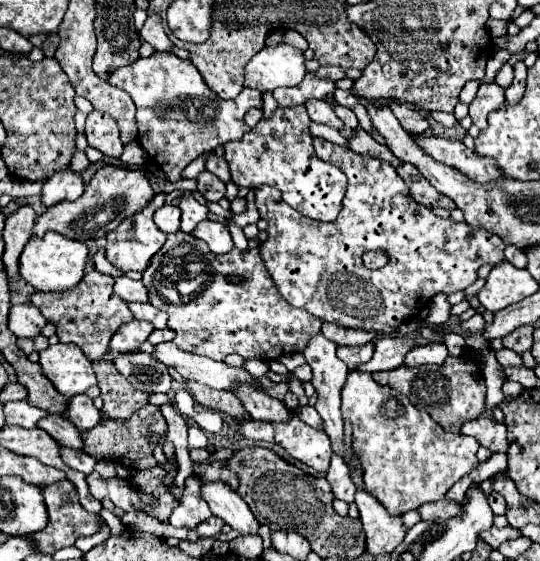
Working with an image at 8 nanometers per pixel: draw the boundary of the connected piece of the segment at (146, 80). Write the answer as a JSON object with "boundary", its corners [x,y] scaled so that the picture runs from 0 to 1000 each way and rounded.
{"boundary":[[[285,94],[274,105],[252,105],[252,112],[237,119],[222,119],[207,127],[200,137],[200,148],[211,155],[230,159],[252,184],[252,219],[256,219],[256,255],[274,273],[274,280],[293,294],[296,305],[307,308],[307,316],[326,326],[337,319],[337,305],[348,291],[356,291],[367,276],[400,266],[404,258],[415,258],[433,248],[448,248],[448,241],[459,234],[459,223],[452,219],[452,205],[459,194],[474,191],[485,194],[485,169],[478,162],[467,162],[459,155],[448,159],[448,166],[437,176],[415,180],[393,159],[378,148],[374,134],[352,109],[337,109],[319,94]]]}

